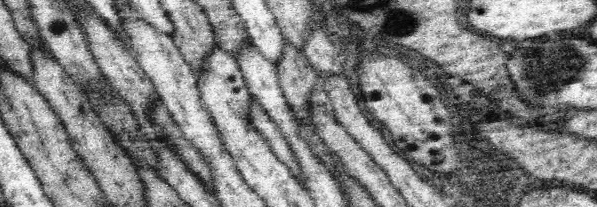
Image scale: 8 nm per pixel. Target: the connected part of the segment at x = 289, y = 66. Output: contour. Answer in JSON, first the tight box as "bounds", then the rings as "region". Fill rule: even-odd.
{"bounds":[277,44,319,132],"region":[[[286,44],[285,53],[277,68],[279,85],[290,103],[298,122],[304,122],[307,128],[318,132],[311,109],[311,94],[319,88],[317,71],[308,62],[306,54]]]}

